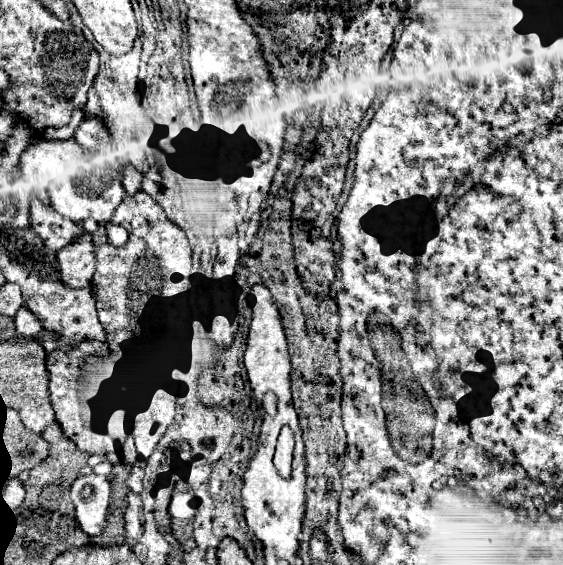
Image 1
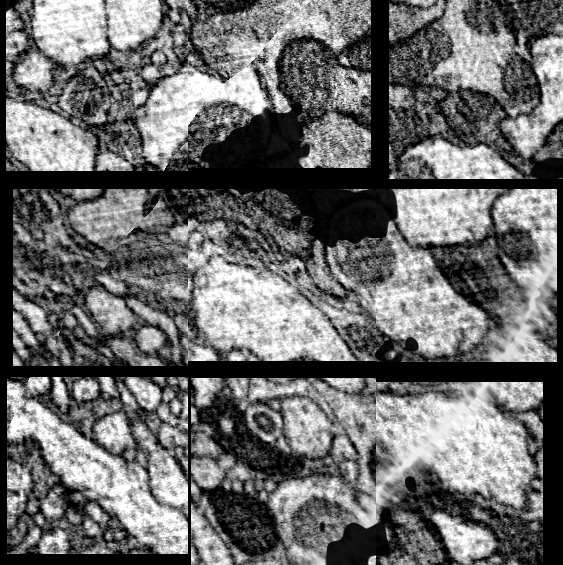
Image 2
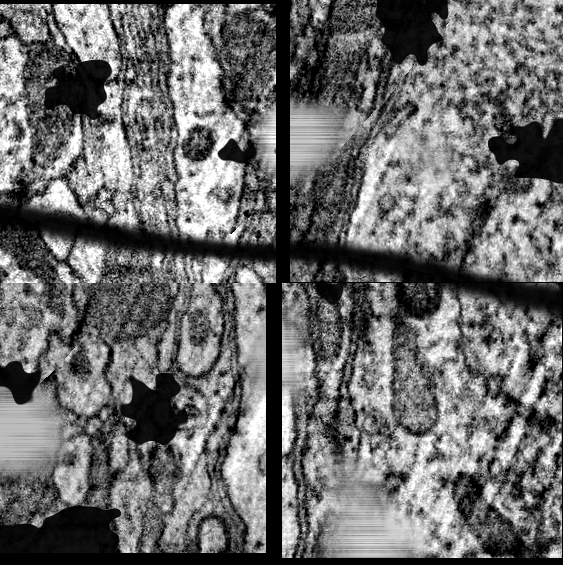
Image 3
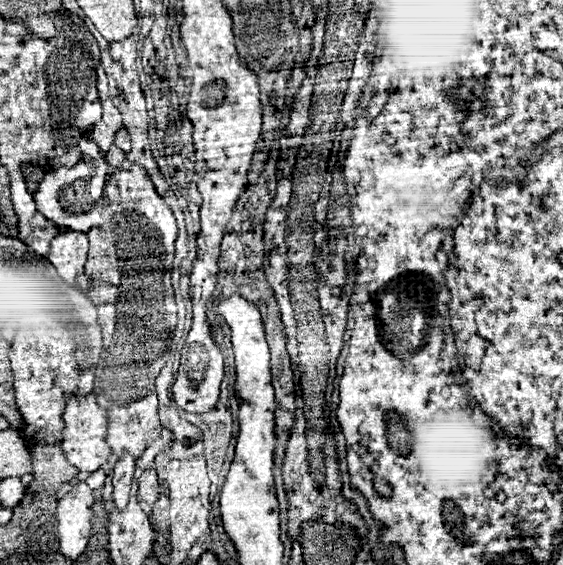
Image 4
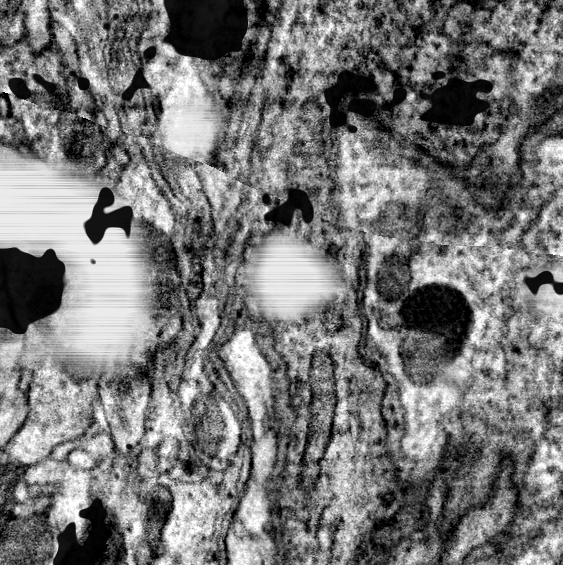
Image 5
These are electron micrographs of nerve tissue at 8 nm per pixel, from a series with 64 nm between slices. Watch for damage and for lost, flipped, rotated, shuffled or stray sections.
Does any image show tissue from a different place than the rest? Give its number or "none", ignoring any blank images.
2

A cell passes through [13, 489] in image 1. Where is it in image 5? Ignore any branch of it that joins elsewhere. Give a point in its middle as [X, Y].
[70, 507]

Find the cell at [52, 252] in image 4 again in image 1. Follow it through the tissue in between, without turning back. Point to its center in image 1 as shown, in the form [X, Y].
[77, 262]

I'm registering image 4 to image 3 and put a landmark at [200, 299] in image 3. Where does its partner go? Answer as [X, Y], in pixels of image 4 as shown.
[200, 331]

